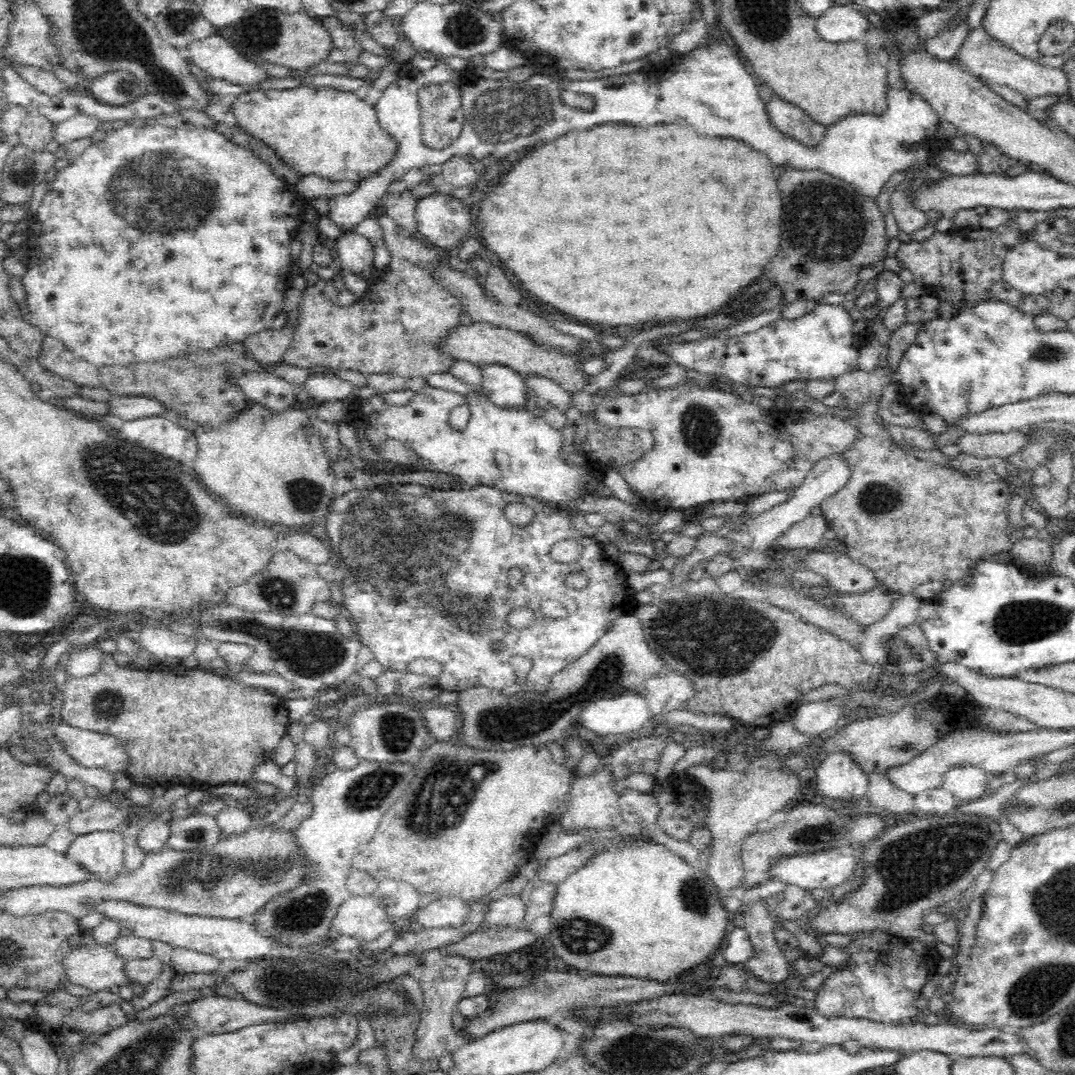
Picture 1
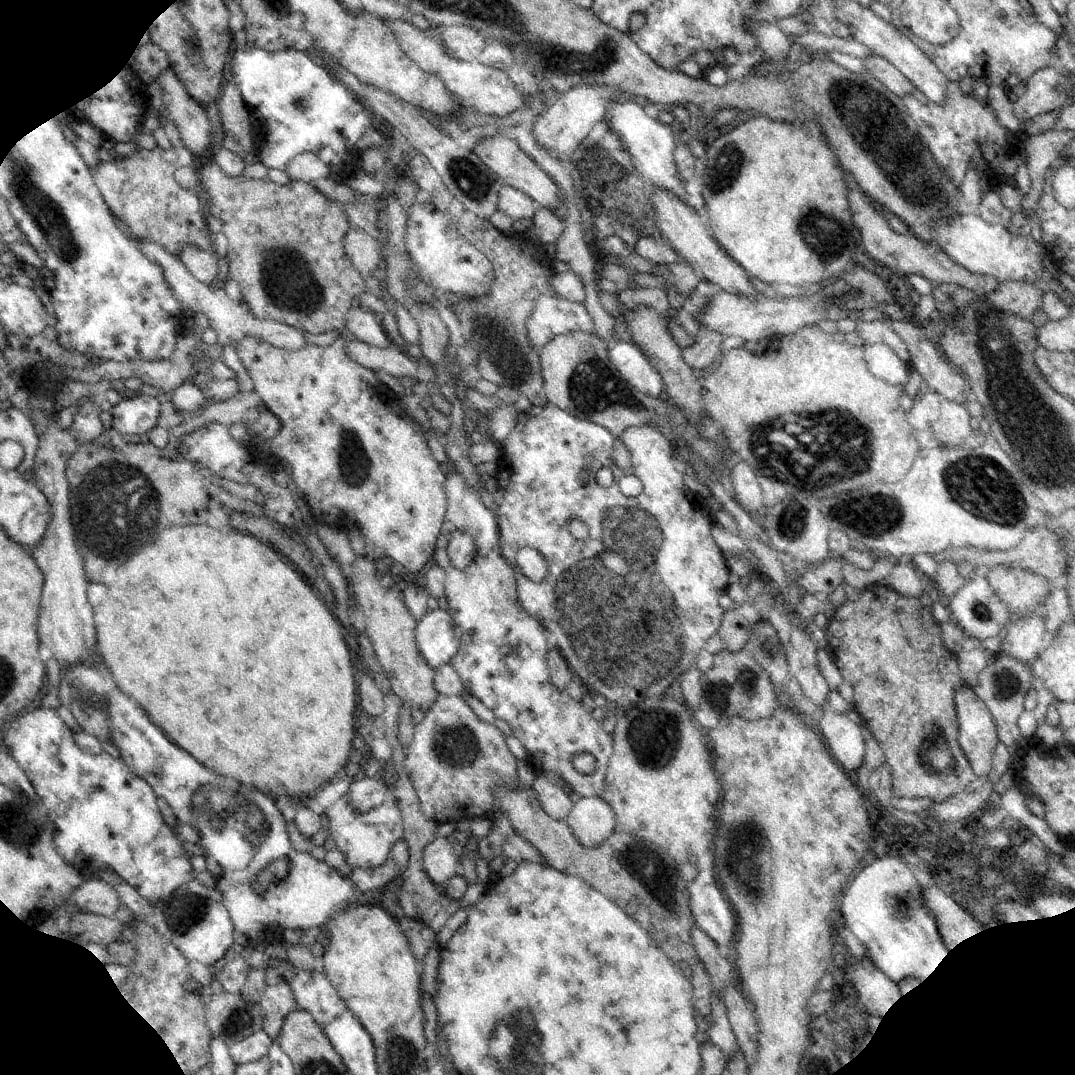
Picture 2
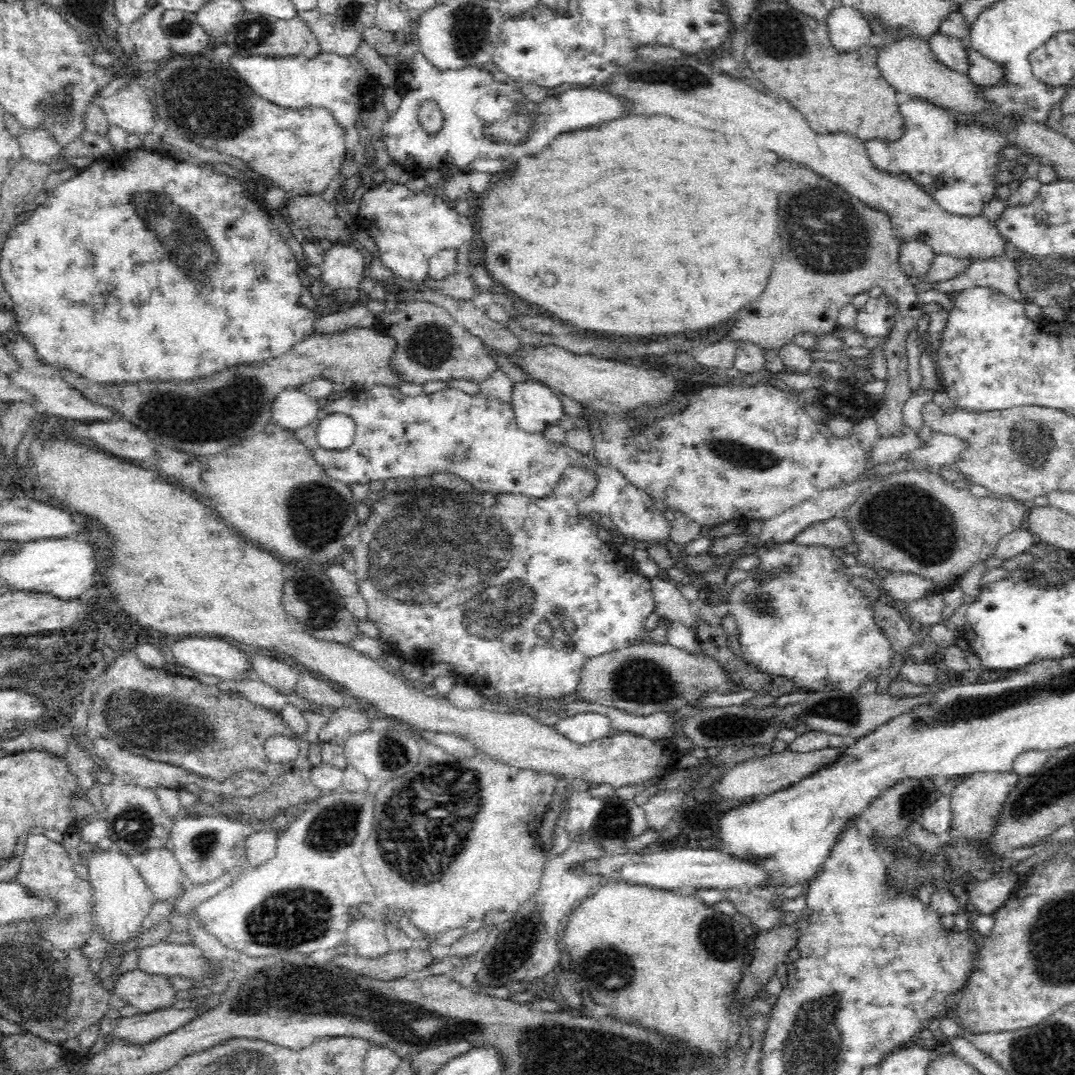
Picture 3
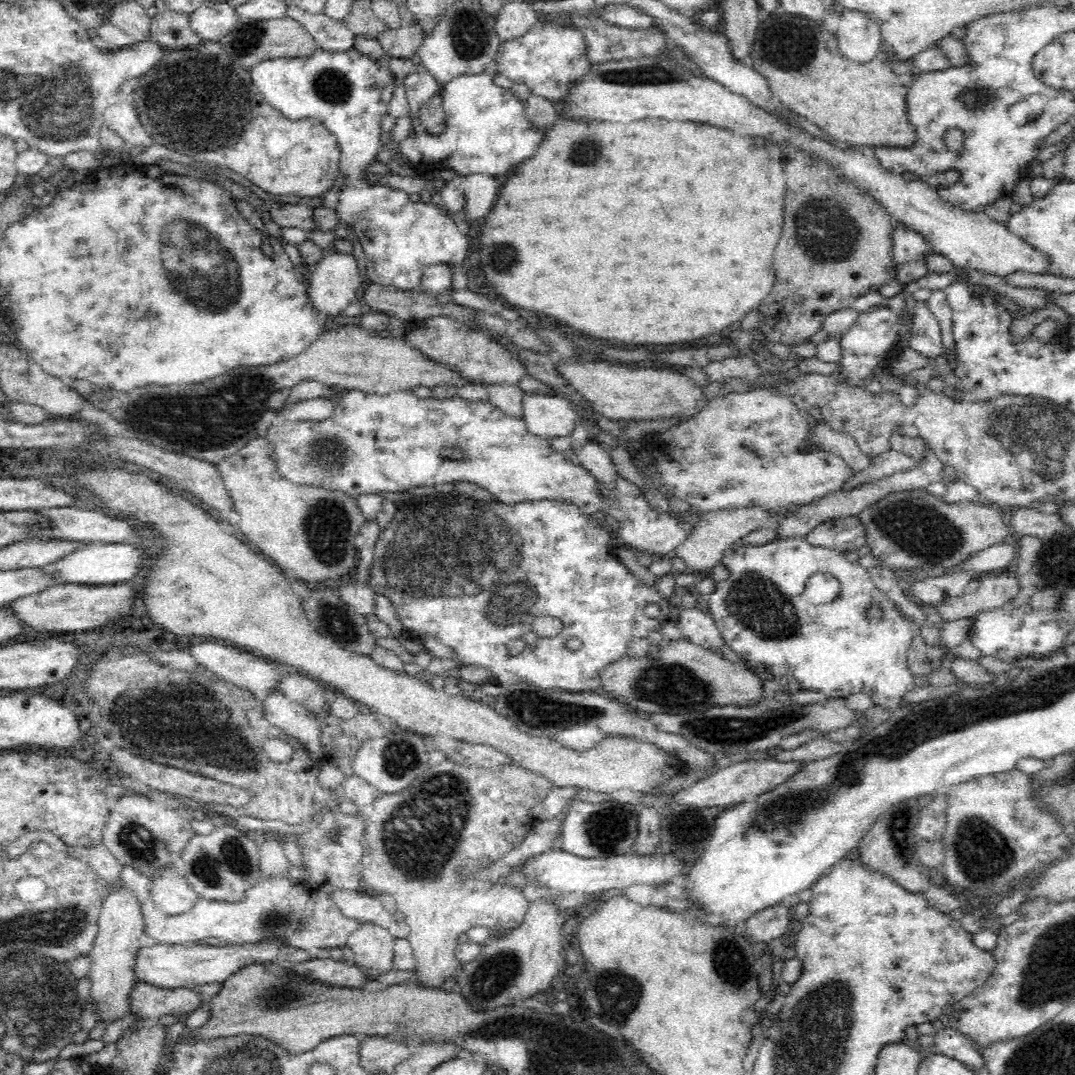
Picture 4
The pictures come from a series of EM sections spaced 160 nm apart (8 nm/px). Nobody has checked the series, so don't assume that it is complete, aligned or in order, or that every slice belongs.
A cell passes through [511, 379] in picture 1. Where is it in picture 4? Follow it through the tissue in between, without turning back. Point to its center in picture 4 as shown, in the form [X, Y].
[550, 417]

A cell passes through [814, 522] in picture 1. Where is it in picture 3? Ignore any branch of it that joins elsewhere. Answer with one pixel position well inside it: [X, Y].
[835, 533]

